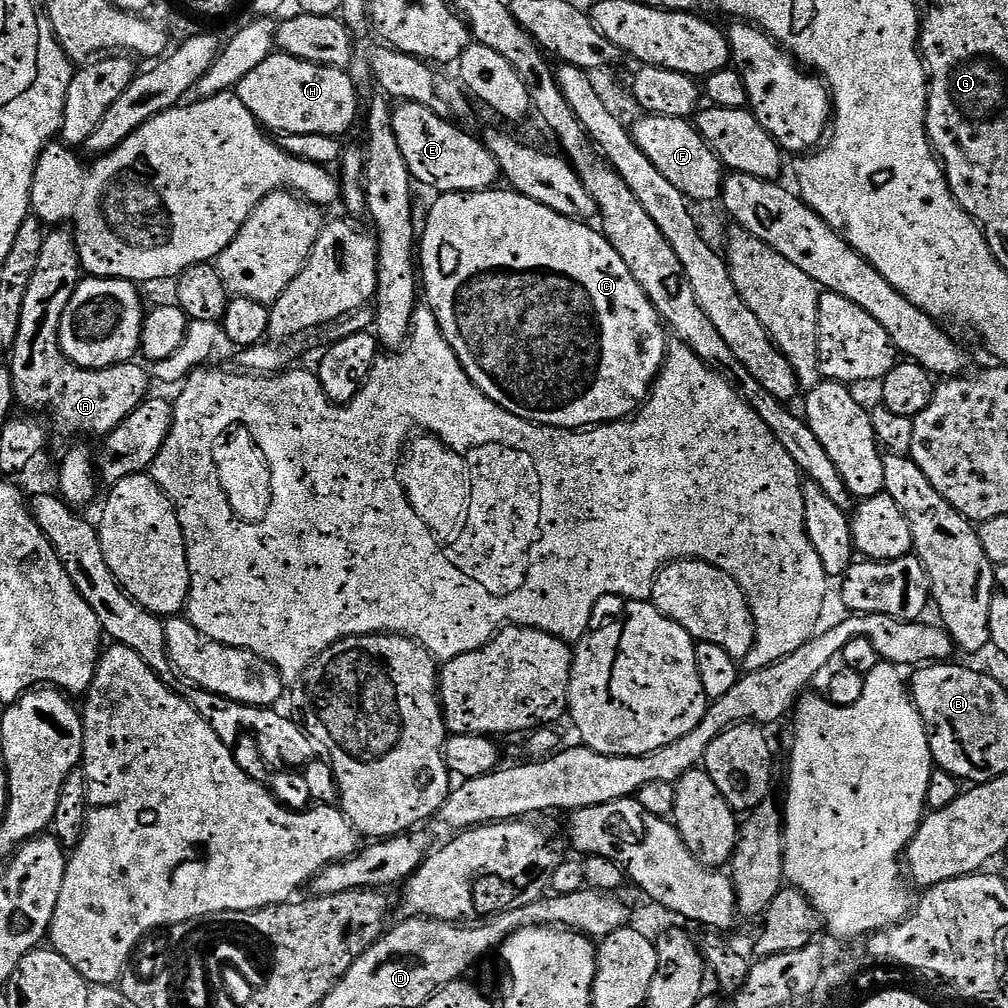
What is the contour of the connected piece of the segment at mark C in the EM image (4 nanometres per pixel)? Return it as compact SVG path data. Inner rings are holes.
M489 190L487 192L445 192L435 197L436 201L431 201L428 210L428 220L422 225L422 231L418 236L418 272L422 277L422 296L426 299L427 307L431 308L434 318L440 327L440 333L444 335L444 340L452 347L454 354L458 358L458 362L466 370L468 377L474 382L474 386L478 386L478 390L482 390L482 394L486 398L490 398L490 402L494 402L498 406L502 406L502 410L506 410L510 414L514 414L518 418L522 418L531 424L542 424L546 428L567 428L569 430L587 430L596 427L597 424L614 424L618 420L627 420L639 409L640 405L648 398L648 393L652 390L652 383L655 382L656 376L660 373L661 366L664 365L664 353L666 351L666 339L664 340L664 332L666 336L666 328L660 319L660 315L654 310L654 306L646 298L646 294L642 290L642 286L638 286L638 282L634 282L634 274L630 274L630 270L626 266L626 262L622 262L622 258L618 254L618 250L614 250L614 246L610 246L610 242L604 237L603 231L597 230L591 223L573 220L570 216L563 216L554 210L550 210L546 206L542 206L538 202L534 202L530 198L526 198L520 192L511 190L503 190L504 192L496 192L497 190Z

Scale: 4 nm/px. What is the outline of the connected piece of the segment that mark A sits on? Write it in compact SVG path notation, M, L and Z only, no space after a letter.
M52 230L45 235L42 242L42 255L38 258L38 266L34 269L34 278L30 282L30 287L26 289L26 298L22 302L22 322L18 322L18 338L14 342L14 346L10 349L10 371L12 373L12 395L15 403L20 404L32 414L40 414L38 412L44 412L48 408L48 412L52 415L52 420L56 423L56 428L64 436L80 436L83 432L89 432L92 436L98 436L98 438L104 438L108 433L115 430L119 424L127 418L141 403L143 403L146 397L149 395L148 380L150 381L150 372L147 368L139 368L139 363L129 362L126 364L115 364L112 368L105 368L103 370L93 370L90 368L77 368L71 360L66 358L66 354L62 350L60 345L60 323L62 322L62 314L66 310L66 306L70 306L70 298L74 298L74 290L80 284L82 279L82 269L80 267L80 255L76 253L76 238L68 230Z

